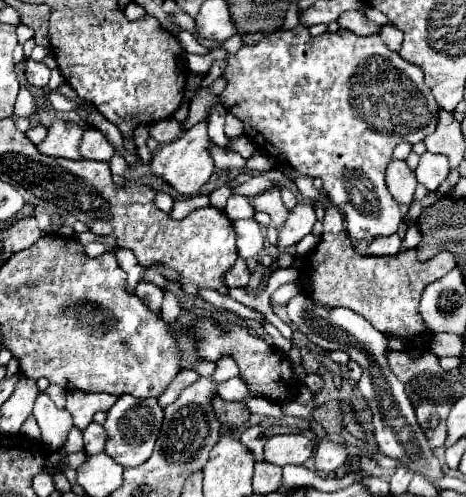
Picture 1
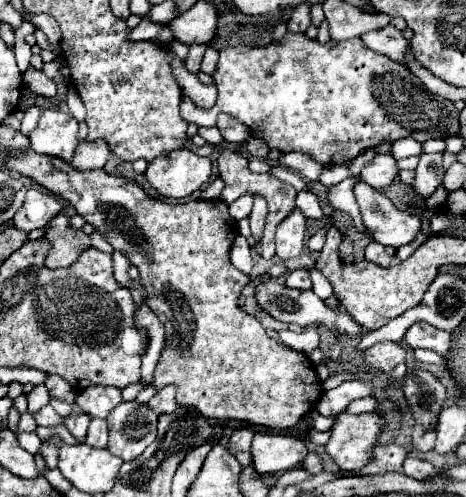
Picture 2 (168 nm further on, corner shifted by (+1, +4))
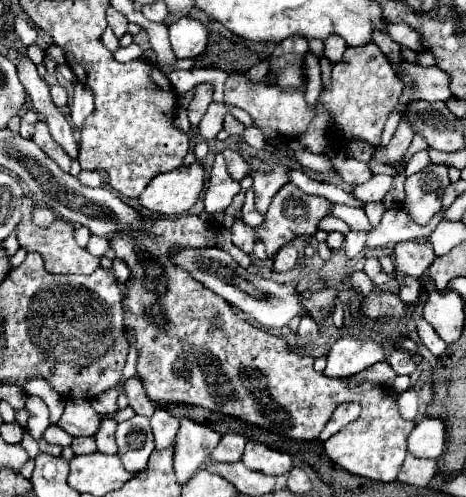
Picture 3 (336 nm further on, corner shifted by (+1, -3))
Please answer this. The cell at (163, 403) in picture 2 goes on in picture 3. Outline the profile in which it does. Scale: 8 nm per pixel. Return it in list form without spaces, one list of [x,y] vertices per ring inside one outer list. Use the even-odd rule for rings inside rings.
[[[159,407],[151,417],[151,429],[155,435],[155,449],[163,451],[165,447],[173,445],[173,439],[179,429],[179,421],[177,417],[171,417],[167,409]]]

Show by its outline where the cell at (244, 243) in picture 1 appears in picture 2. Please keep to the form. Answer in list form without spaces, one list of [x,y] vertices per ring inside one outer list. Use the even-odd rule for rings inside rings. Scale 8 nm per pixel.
[[[255,196],[255,204],[253,204],[253,210],[249,214],[249,220],[251,220],[251,234],[253,234],[253,238],[257,242],[261,240],[265,216],[267,216],[267,204],[265,204],[265,200],[261,196]]]

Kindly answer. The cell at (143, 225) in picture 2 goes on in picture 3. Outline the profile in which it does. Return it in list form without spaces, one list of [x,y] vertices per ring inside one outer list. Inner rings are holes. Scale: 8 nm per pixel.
[[[181,215],[175,219],[145,219],[145,233],[125,231],[111,239],[117,259],[127,263],[131,277],[127,281],[127,291],[123,297],[123,325],[133,331],[133,341],[137,349],[137,375],[145,383],[147,397],[163,405],[199,405],[205,409],[221,411],[225,415],[239,417],[251,425],[263,427],[267,431],[279,433],[289,439],[313,441],[319,439],[329,415],[341,403],[359,403],[361,415],[357,421],[349,423],[343,431],[325,441],[325,451],[333,463],[347,469],[353,475],[361,475],[373,481],[395,481],[397,473],[407,455],[405,441],[415,421],[407,421],[399,415],[397,401],[391,397],[389,389],[379,383],[363,381],[349,383],[341,377],[327,377],[313,369],[311,355],[297,355],[289,349],[283,335],[273,335],[267,329],[253,327],[245,319],[237,317],[233,307],[197,283],[183,267],[177,267],[169,259],[173,245],[179,247],[213,247],[219,229],[215,229],[205,217]]]

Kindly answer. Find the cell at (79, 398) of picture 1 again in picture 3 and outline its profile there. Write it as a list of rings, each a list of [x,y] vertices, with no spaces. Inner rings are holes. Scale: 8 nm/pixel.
[[[75,437],[73,439],[73,453],[75,455],[85,455],[97,451],[95,447],[95,437]]]

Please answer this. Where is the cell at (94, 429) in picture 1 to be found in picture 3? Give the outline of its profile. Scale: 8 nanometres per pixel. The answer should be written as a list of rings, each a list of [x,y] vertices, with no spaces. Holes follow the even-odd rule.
[[[105,419],[101,429],[97,431],[95,439],[97,439],[97,451],[105,453],[105,455],[117,455],[117,443],[115,443],[115,429],[117,423],[111,419]]]

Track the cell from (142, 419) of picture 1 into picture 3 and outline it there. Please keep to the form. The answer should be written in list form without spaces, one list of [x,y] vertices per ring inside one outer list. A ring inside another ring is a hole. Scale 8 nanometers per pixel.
[[[135,415],[133,419],[119,423],[117,445],[119,445],[119,459],[127,471],[145,469],[149,455],[155,447],[149,419]]]

